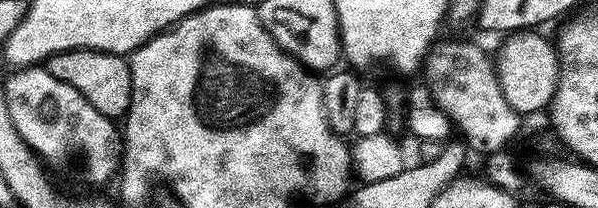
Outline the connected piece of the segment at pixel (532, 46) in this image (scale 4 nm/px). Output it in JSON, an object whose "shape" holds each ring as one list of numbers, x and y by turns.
{"shape":[[537,30,517,32,509,36,503,43,506,44,503,45,502,52,496,55,496,70,500,81,500,89,504,93,508,105,512,105,512,109,519,117,538,115,541,111,543,114,553,103,558,92,558,83,562,79,562,61,558,54,557,46,551,40,549,43,542,36,542,33]]}

